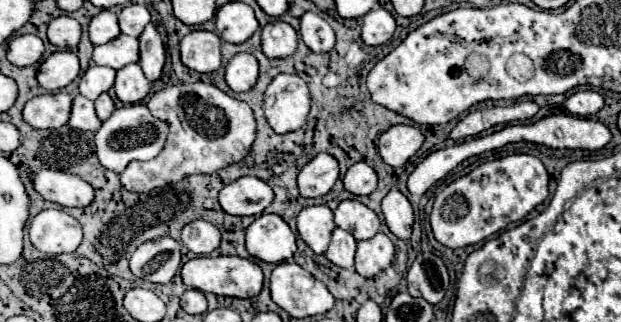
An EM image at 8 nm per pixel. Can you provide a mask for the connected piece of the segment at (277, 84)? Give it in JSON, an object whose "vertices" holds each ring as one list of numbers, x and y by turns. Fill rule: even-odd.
{"vertices":[[278,74,264,92,264,114,276,134,298,130,310,112,306,82,296,74]]}

